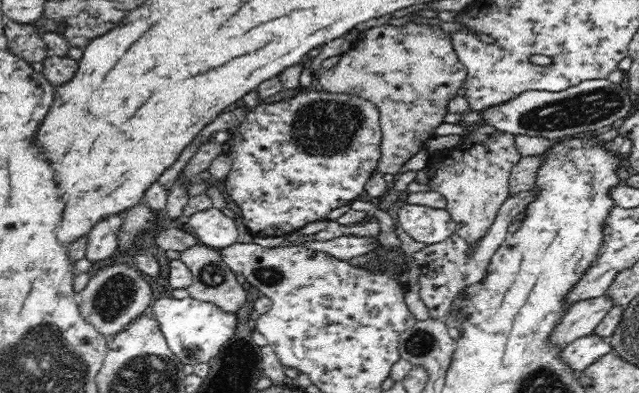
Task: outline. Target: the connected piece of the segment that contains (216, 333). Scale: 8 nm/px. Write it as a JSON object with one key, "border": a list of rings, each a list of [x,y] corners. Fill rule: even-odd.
{"border":[[[172,296],[158,298],[149,312],[158,320],[160,330],[174,356],[182,364],[192,366],[209,363],[216,357],[220,348],[234,335],[238,323],[237,313],[223,312],[214,303],[200,301],[190,296],[184,299]]]}

